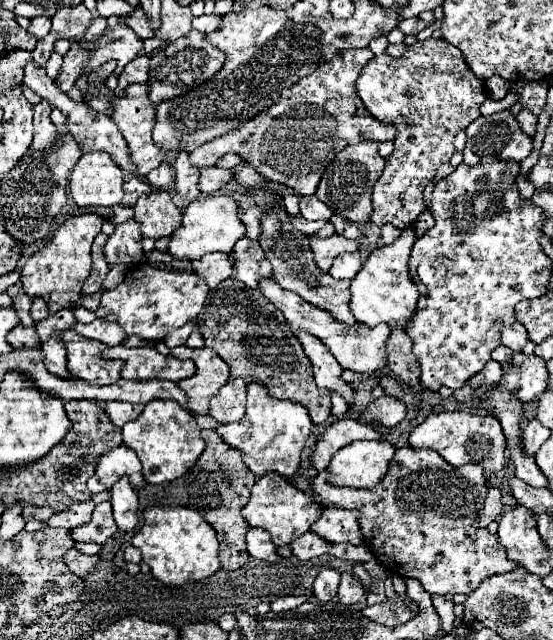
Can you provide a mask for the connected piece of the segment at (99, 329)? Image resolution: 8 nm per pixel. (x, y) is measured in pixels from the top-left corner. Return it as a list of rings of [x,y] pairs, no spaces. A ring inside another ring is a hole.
[[[95,318],[91,324],[75,324],[73,330],[89,340],[99,340],[107,346],[119,346],[127,340],[127,334],[121,330],[121,326],[117,326],[117,322],[109,322],[109,320],[101,320]]]

